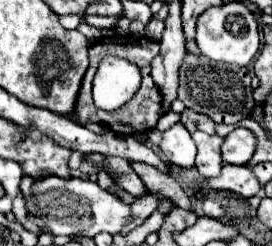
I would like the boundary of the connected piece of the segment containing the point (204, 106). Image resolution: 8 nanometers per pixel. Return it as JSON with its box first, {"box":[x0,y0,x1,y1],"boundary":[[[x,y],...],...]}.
{"box":[178,54,254,124],"boundary":[[[186,54],[180,66],[178,98],[190,110],[212,118],[216,124],[238,124],[240,120],[248,118],[248,114],[254,108],[250,72],[246,70],[248,68],[238,68],[234,64],[220,64],[220,62],[208,60],[206,56]]]}

